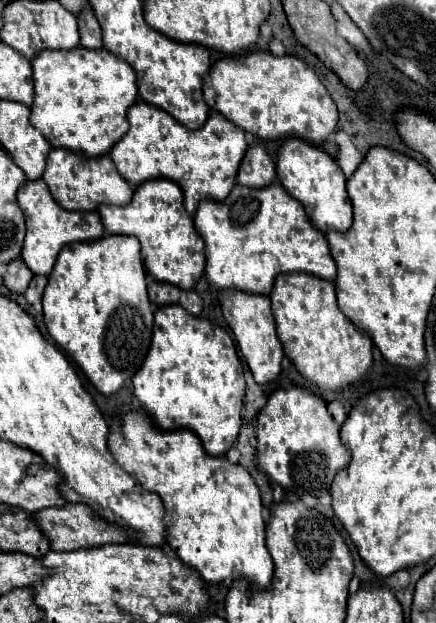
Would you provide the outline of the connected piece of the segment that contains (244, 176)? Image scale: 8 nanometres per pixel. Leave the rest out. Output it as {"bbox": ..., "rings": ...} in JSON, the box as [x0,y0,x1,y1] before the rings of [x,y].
{"bbox":[238,142,276,188],"rings":[[[262,142],[250,144],[238,168],[238,184],[264,188],[272,182],[276,182],[276,168],[264,144]]]}

